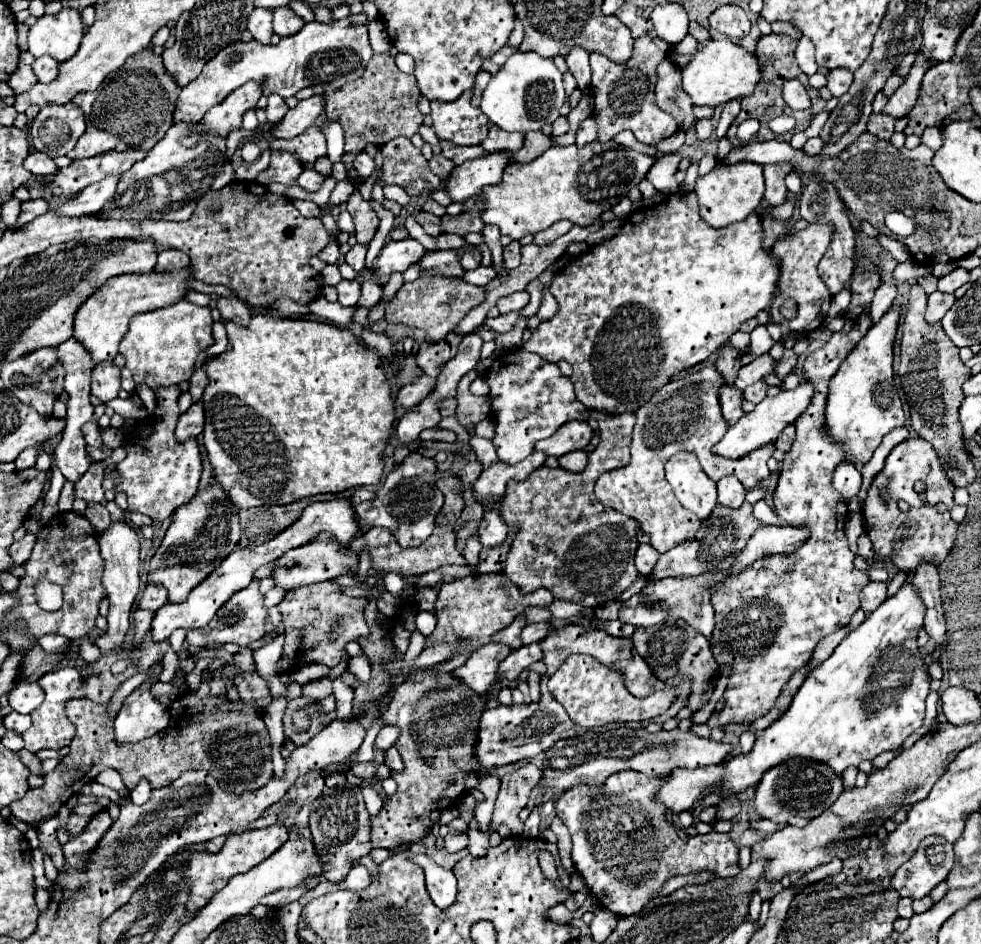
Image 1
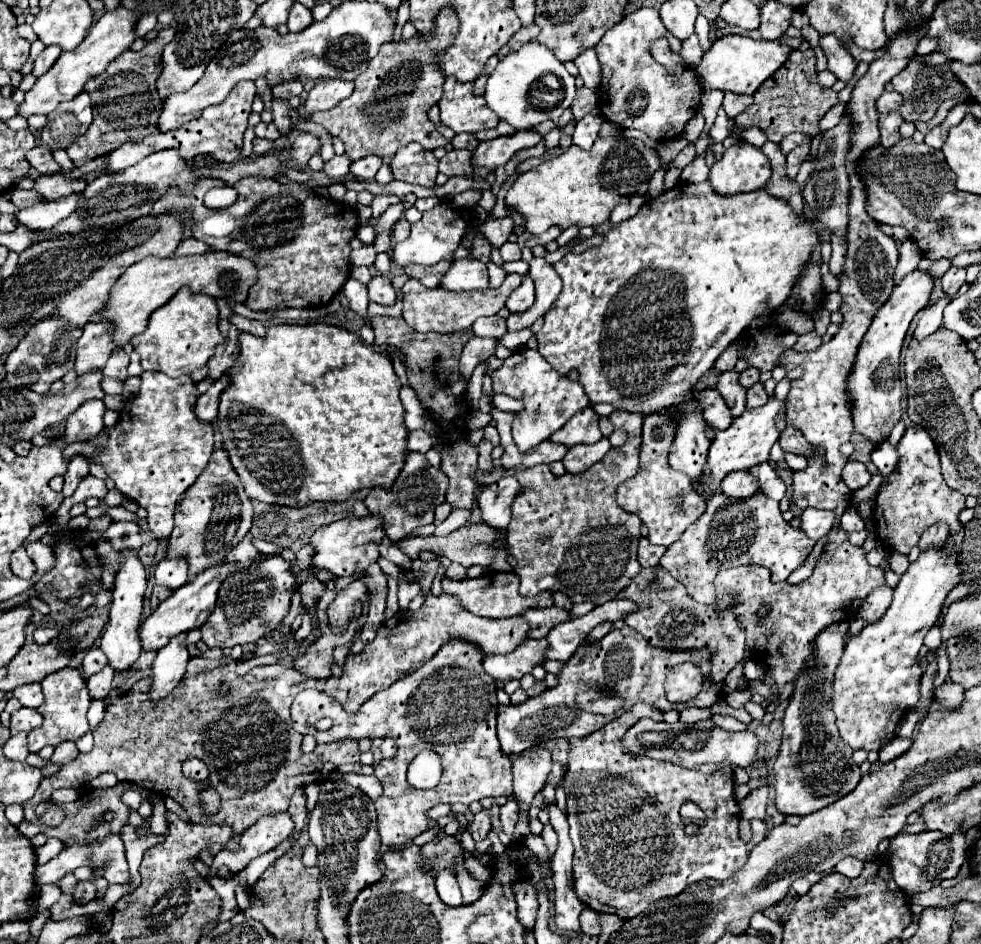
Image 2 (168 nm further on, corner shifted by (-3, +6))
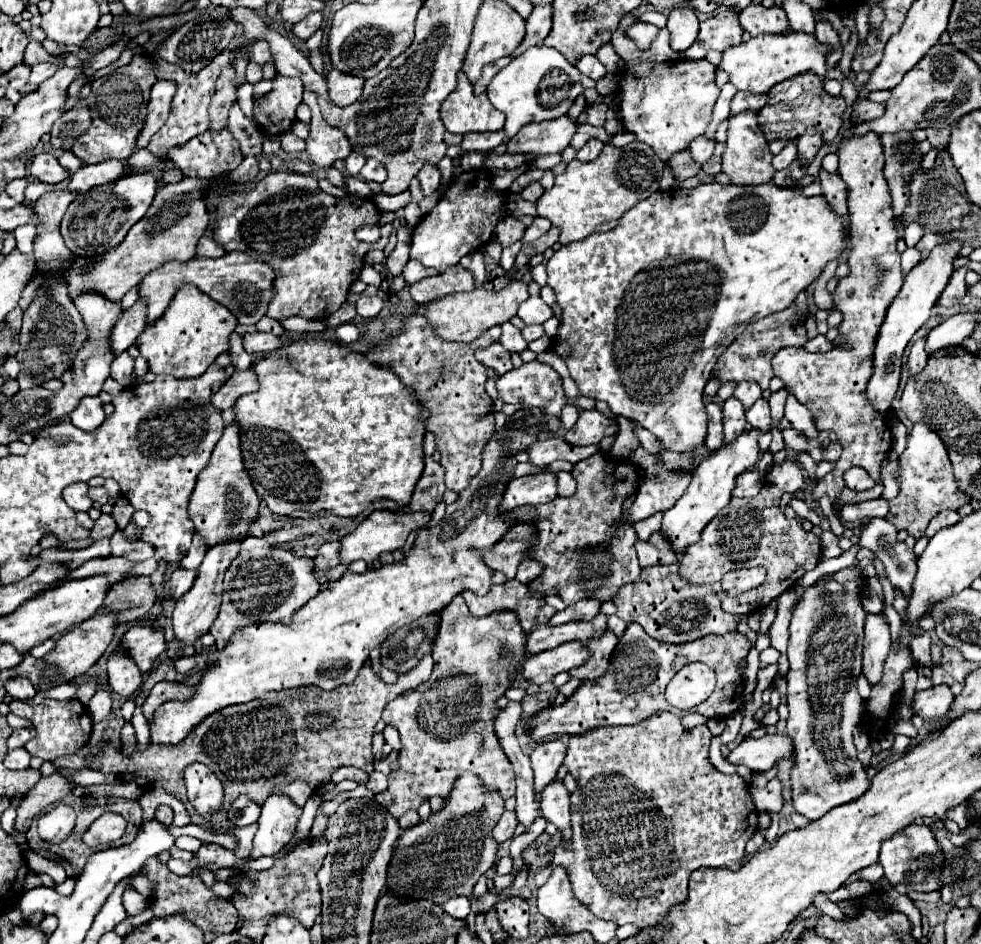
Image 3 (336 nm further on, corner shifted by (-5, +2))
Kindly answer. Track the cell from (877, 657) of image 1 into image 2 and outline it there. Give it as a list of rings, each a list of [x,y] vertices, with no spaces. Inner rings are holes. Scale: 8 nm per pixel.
[[[953,544],[927,548],[901,576],[885,616],[847,640],[833,680],[833,712],[841,738],[853,750],[879,750],[895,738],[897,724],[919,702],[921,666],[917,652],[925,634],[937,622],[947,594],[961,582],[961,560]]]

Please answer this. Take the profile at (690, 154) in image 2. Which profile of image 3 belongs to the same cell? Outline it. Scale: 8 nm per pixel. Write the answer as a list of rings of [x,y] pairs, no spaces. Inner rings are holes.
[[[699,136],[697,140],[693,140],[693,142],[689,144],[691,156],[693,156],[693,160],[697,160],[699,164],[703,164],[703,162],[709,160],[709,156],[713,154],[713,148],[715,148],[715,142],[707,140],[705,136]]]

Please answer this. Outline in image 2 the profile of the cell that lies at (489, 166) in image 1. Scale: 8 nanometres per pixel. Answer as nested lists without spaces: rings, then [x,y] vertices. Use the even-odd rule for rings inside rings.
[[[517,130],[511,136],[501,136],[489,142],[481,142],[473,152],[473,166],[495,170],[503,166],[515,152],[529,146],[537,146],[541,140],[543,136],[537,134],[535,130]]]

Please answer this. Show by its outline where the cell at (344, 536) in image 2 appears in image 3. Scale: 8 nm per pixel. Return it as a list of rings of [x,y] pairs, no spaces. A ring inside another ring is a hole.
[[[375,510],[371,512],[351,534],[343,536],[341,542],[341,550],[339,550],[339,560],[341,564],[351,564],[355,560],[365,560],[367,564],[373,564],[373,560],[377,560],[383,552],[393,552],[393,550],[401,550],[409,532],[413,528],[423,526],[425,522],[429,522],[431,514],[427,512],[389,512],[389,510]]]

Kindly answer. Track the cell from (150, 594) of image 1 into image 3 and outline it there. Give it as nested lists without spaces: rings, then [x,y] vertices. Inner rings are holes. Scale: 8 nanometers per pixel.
[[[195,534],[195,540],[193,540],[189,552],[185,554],[185,558],[179,560],[179,566],[177,566],[177,568],[197,570],[199,564],[201,564],[201,560],[203,560],[203,556],[205,556],[205,552],[207,552],[207,544],[205,544],[205,540],[203,540],[201,536]]]

